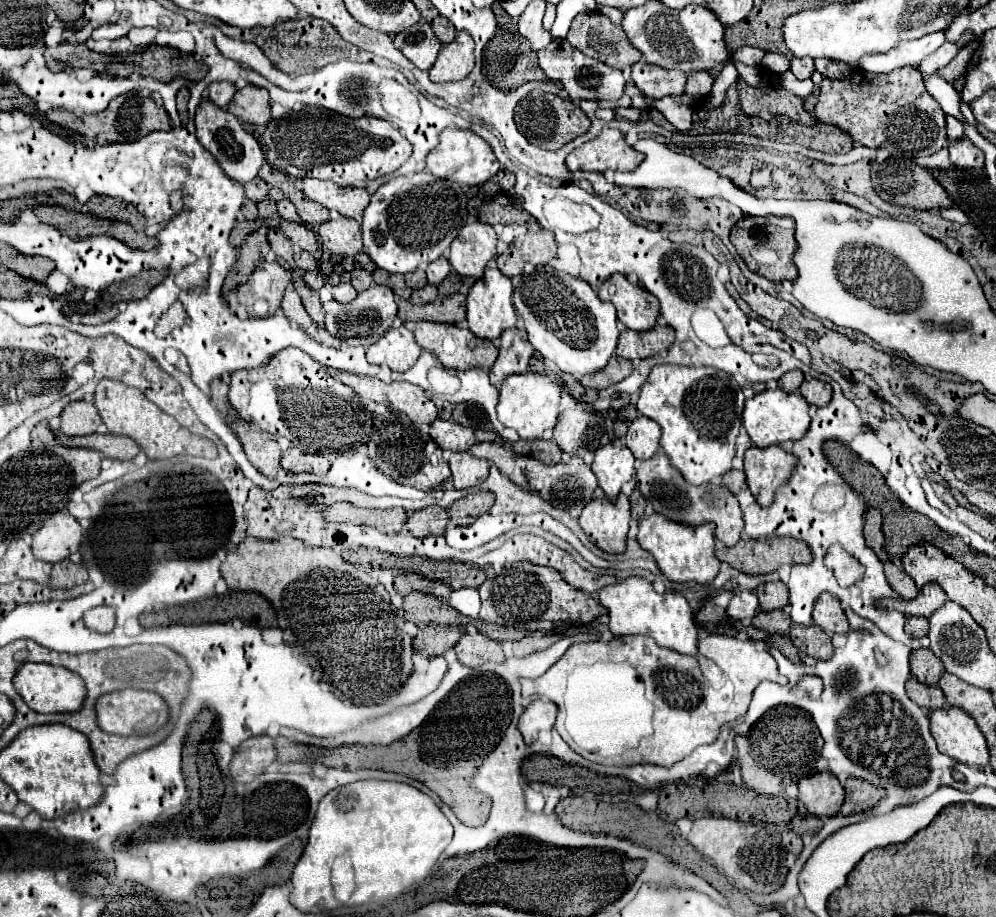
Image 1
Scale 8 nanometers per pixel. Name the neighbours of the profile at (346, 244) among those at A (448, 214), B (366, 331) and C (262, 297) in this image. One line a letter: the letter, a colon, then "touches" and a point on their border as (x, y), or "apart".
A: touches (361, 237)
B: apart
C: apart

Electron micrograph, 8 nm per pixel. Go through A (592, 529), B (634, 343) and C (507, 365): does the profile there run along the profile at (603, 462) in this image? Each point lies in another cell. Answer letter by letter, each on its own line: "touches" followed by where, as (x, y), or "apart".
A: touches (612, 500)
B: apart
C: apart

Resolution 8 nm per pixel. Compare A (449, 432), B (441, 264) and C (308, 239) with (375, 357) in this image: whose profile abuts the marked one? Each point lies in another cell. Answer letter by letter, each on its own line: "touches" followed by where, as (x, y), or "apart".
A: apart
B: apart
C: apart

